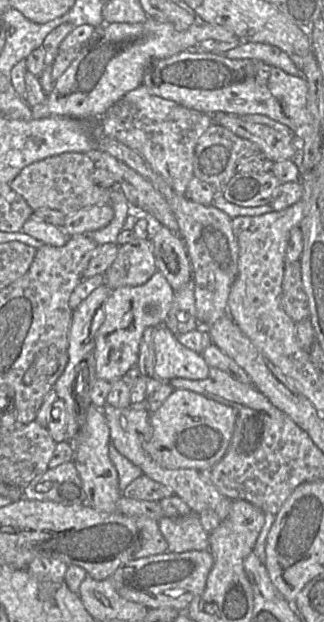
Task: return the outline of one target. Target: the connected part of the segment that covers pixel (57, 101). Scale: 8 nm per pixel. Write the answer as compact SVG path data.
M197 16L196 22L184 31L177 30L171 23L159 22L152 18L148 18L143 23L107 24L94 32L91 39L85 43L76 59L54 83L54 89L47 95L46 100L42 104L32 107L32 116L34 119L50 116L100 119L126 93L143 84L144 72L153 61L165 59L183 51L196 50L195 48L206 39L214 39L217 42L229 42L237 38L232 30L221 25L198 20Z

